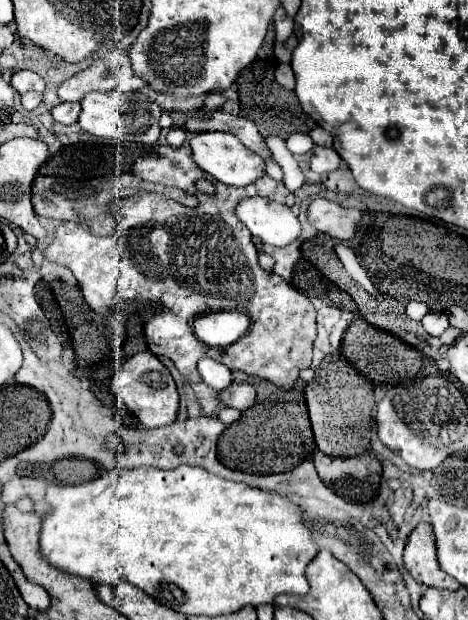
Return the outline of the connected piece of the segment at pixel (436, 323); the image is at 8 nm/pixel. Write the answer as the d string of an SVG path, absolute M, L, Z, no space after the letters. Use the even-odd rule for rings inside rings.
M427 312L423 316L421 324L423 324L425 332L431 336L441 336L450 327L449 318L443 312Z

